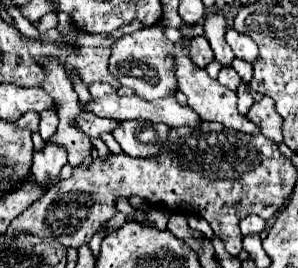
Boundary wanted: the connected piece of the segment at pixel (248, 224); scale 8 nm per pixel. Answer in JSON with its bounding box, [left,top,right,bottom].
[240,215,266,235]

